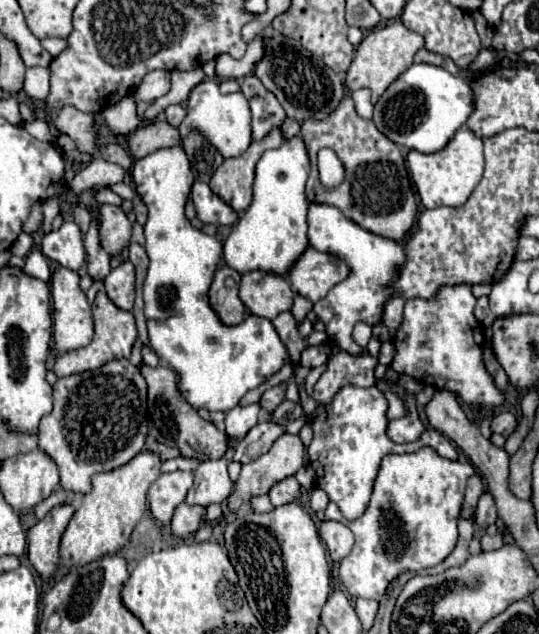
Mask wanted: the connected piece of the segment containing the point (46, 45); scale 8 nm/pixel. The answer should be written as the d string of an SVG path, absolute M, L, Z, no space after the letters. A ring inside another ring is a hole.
M44 38L44 40L40 40L40 44L42 44L42 48L48 50L50 56L54 56L54 58L68 48L68 42L66 42L64 38Z

